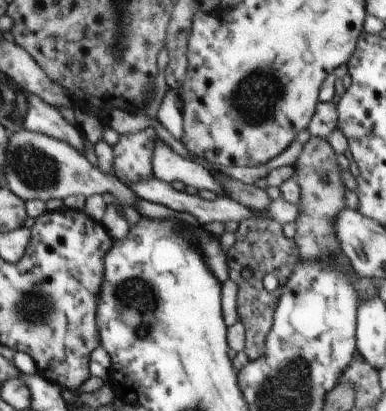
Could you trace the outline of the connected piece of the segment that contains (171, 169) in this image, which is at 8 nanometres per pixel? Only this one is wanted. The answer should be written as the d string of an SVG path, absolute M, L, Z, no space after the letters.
M158 138L154 149L153 159L154 177L159 181L170 184L179 180L187 187L207 189L212 191L217 197L227 197L223 184L215 178L212 171L206 167L179 156L167 144Z

